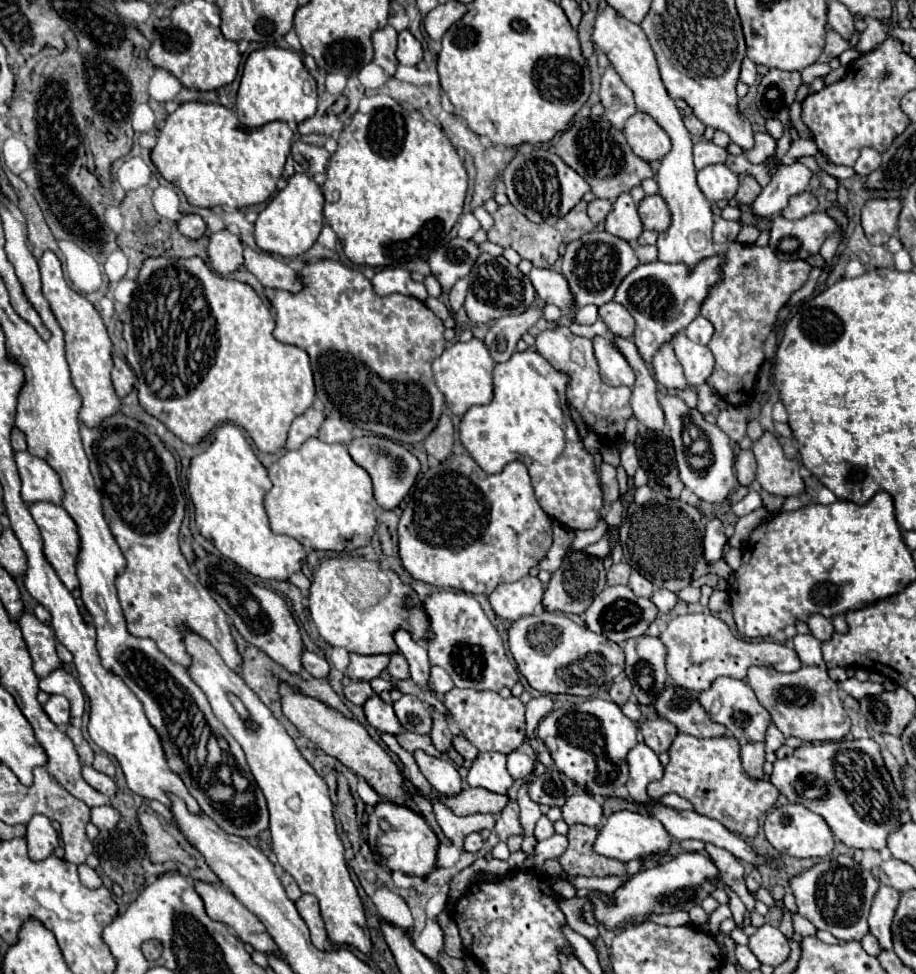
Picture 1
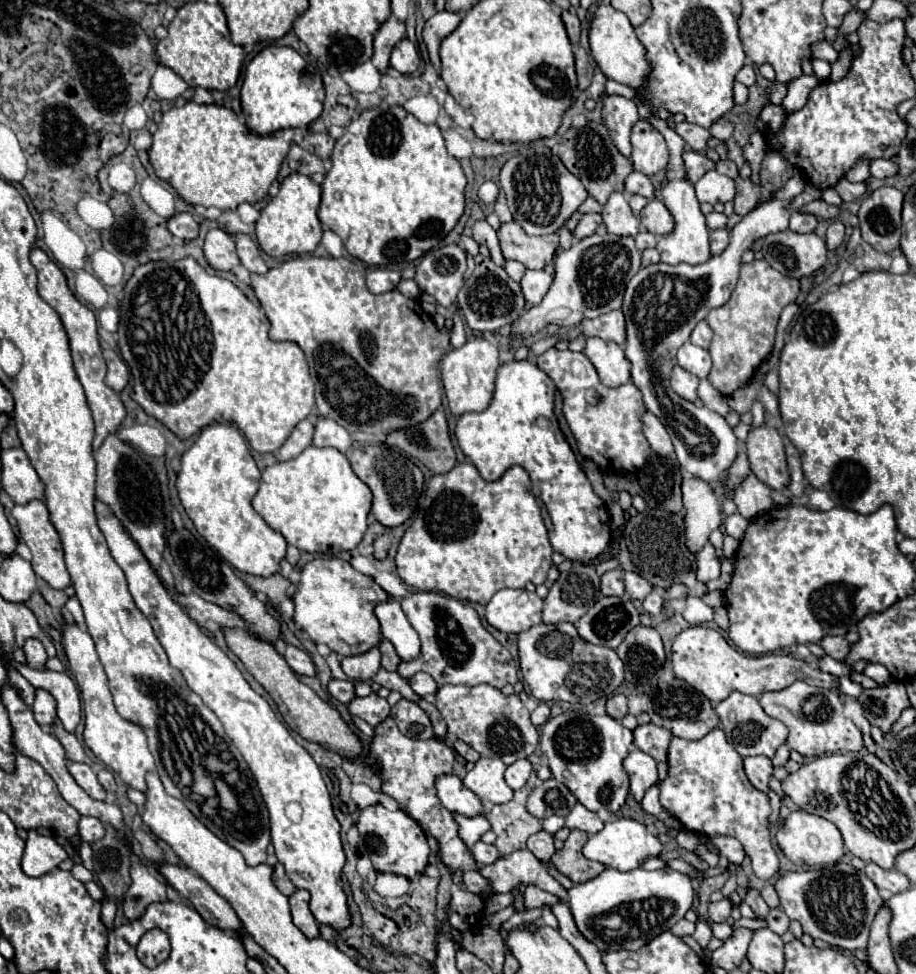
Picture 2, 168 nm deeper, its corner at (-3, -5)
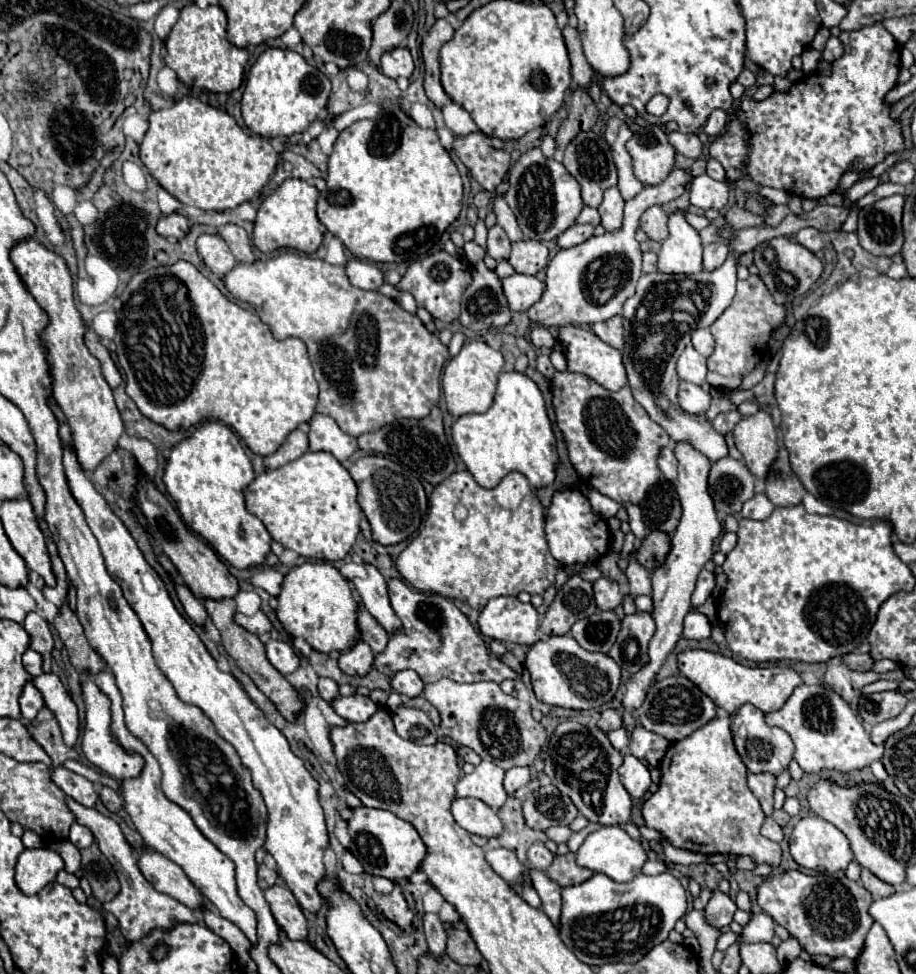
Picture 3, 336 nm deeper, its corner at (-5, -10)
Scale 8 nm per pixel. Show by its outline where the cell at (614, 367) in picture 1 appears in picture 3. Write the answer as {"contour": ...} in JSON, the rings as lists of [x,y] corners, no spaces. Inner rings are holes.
{"contour":[[[575,324],[561,326],[559,334],[557,334],[557,342],[561,342],[561,346],[563,346],[569,372],[581,372],[581,374],[589,376],[591,380],[595,380],[597,384],[601,384],[603,388],[607,388],[607,390],[619,390],[627,384],[627,374],[625,374],[625,366],[621,362],[621,352],[615,350],[613,346],[605,344],[589,328],[585,330],[585,328],[575,326]]]}

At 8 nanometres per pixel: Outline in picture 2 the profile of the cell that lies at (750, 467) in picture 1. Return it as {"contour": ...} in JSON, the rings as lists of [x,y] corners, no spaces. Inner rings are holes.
{"contour":[[[749,473],[735,489],[733,501],[739,513],[749,521],[757,519],[759,515],[765,515],[773,507],[771,489],[765,483],[761,483],[753,473]]]}

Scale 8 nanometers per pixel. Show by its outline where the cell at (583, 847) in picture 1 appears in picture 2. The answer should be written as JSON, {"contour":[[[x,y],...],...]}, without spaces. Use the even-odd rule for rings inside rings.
{"contour":[[[571,831],[569,839],[565,841],[565,847],[551,857],[555,867],[573,883],[585,883],[587,879],[593,879],[595,875],[601,875],[605,871],[605,865],[585,859],[583,843],[587,843],[587,833]]]}

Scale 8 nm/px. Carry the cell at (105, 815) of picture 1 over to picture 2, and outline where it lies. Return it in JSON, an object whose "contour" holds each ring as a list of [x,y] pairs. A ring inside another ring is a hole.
{"contour":[[[81,817],[81,821],[79,821],[79,835],[81,835],[83,841],[93,843],[95,839],[103,839],[105,825],[99,819],[95,819],[95,817]]]}

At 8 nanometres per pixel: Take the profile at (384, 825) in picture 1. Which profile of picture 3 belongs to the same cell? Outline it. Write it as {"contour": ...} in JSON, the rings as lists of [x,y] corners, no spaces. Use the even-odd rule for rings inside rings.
{"contour":[[[359,806],[353,808],[353,816],[347,824],[351,836],[349,852],[361,862],[367,874],[383,876],[389,880],[401,880],[401,878],[409,878],[415,870],[419,870],[427,854],[427,848],[421,836],[417,834],[417,830],[409,822],[397,818],[393,812],[387,810]]]}

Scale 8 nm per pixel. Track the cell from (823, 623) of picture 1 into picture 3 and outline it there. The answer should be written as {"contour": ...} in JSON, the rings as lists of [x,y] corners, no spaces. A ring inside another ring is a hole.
{"contour":[[[851,652],[851,654],[843,656],[843,660],[847,662],[847,666],[851,670],[857,670],[857,672],[867,672],[867,670],[873,668],[873,658],[869,654],[855,654],[855,652]]]}

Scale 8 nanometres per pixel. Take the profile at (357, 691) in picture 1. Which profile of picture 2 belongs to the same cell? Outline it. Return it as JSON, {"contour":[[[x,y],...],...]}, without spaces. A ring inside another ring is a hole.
{"contour":[[[331,679],[329,683],[329,693],[341,701],[341,703],[351,703],[351,699],[355,699],[355,685],[351,681],[341,681],[341,679]]]}

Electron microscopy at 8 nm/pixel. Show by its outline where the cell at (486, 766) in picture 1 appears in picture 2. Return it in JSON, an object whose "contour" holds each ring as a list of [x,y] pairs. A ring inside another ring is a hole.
{"contour":[[[481,757],[475,767],[465,775],[463,785],[471,789],[477,797],[485,797],[491,803],[507,803],[513,797],[513,789],[507,787],[503,773],[505,763],[501,759]]]}

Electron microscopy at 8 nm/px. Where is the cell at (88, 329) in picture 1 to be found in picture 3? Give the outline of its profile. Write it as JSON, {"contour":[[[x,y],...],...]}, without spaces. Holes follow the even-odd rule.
{"contour":[[[25,238],[17,242],[11,248],[9,258],[29,294],[49,316],[49,324],[41,332],[41,340],[47,348],[47,364],[53,380],[53,398],[65,412],[71,426],[79,466],[85,472],[91,472],[107,454],[117,448],[117,440],[123,432],[123,420],[115,406],[111,388],[101,376],[99,360],[91,356],[83,342],[85,322],[73,302],[73,282],[69,268],[59,254],[47,250],[43,244],[37,242],[37,238]]]}

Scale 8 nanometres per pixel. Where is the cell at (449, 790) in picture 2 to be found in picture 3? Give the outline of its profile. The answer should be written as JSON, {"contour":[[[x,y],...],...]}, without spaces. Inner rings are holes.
{"contour":[[[457,798],[451,808],[455,822],[465,828],[469,834],[483,836],[487,840],[497,838],[503,832],[499,816],[481,800],[475,798]]]}

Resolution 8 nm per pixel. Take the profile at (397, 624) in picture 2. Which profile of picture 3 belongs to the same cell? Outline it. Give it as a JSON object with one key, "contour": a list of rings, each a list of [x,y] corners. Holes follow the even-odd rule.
{"contour":[[[363,564],[367,570],[367,578],[353,578],[353,586],[361,596],[365,608],[373,614],[373,618],[389,632],[397,632],[401,628],[401,620],[395,616],[389,598],[387,598],[387,584],[381,572],[373,564]]]}

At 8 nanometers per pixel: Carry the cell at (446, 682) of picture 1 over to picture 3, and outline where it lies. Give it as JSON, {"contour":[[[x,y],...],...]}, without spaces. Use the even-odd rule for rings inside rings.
{"contour":[[[401,670],[401,672],[393,674],[391,688],[399,694],[405,694],[405,696],[413,698],[413,696],[419,696],[423,692],[423,682],[413,670]]]}

